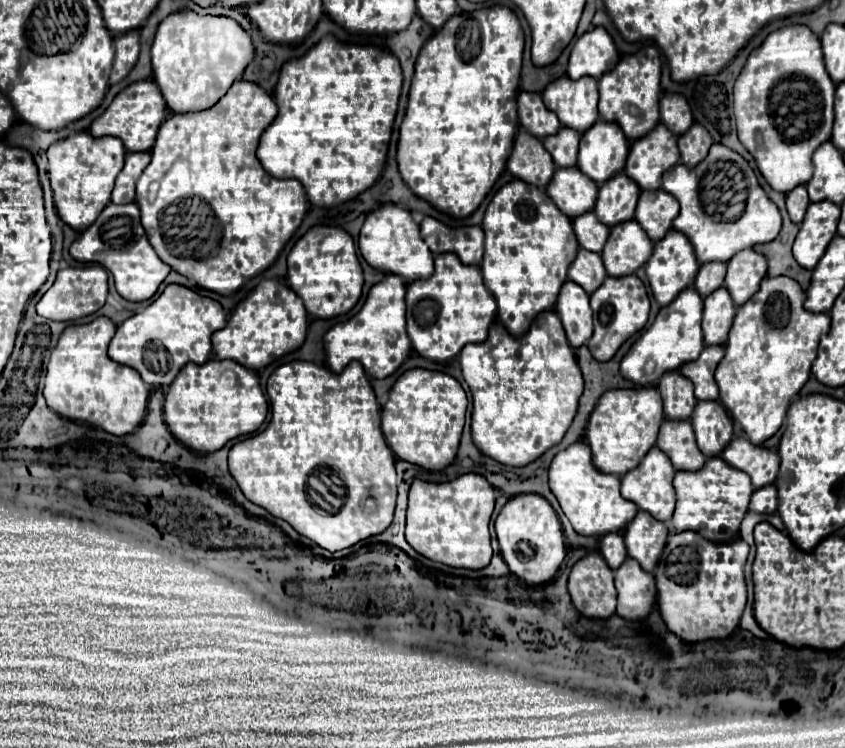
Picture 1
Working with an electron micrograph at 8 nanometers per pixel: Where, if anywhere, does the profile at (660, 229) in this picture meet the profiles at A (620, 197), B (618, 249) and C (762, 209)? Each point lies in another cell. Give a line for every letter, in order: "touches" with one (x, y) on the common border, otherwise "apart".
A: touches (636, 204)
B: touches (643, 230)
C: touches (677, 202)

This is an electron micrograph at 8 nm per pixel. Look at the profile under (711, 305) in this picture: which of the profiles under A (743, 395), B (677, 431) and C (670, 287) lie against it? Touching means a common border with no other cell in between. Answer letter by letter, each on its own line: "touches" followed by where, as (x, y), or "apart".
A: touches (731, 325)
B: apart
C: apart

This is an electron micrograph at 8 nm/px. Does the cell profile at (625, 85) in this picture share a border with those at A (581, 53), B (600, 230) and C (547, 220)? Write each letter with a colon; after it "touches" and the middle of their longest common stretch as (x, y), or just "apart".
A: touches (609, 70)
B: apart
C: apart

